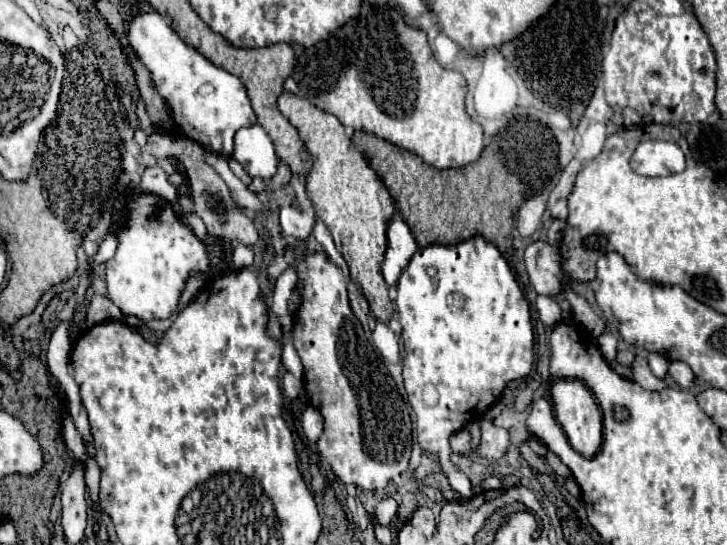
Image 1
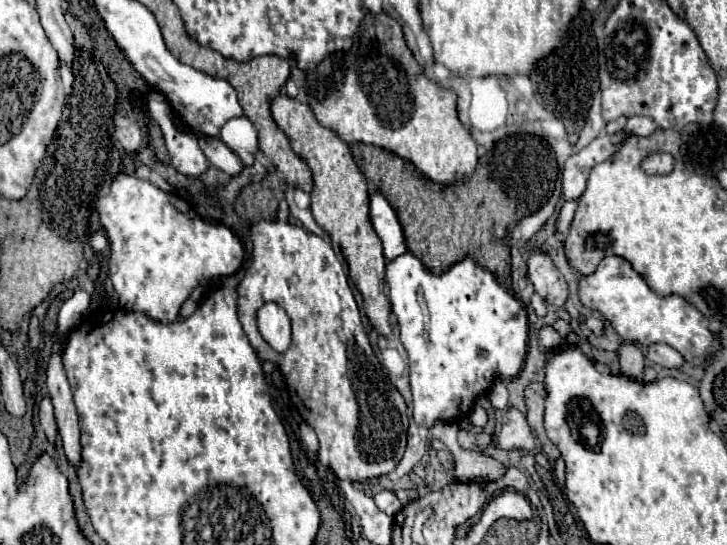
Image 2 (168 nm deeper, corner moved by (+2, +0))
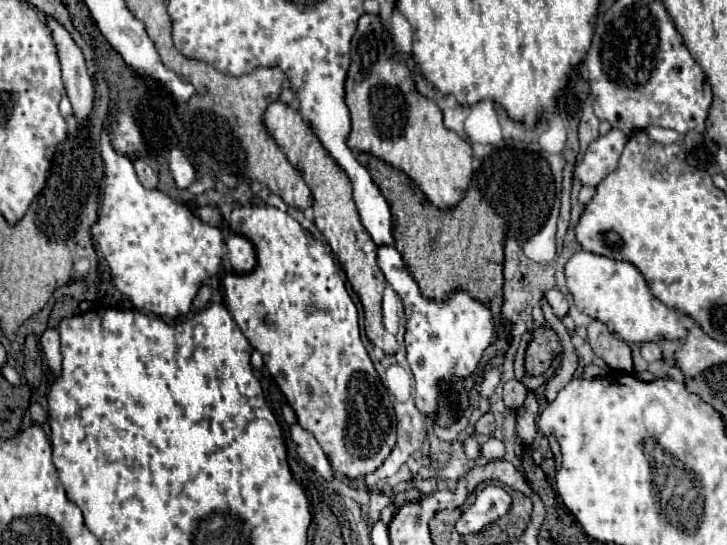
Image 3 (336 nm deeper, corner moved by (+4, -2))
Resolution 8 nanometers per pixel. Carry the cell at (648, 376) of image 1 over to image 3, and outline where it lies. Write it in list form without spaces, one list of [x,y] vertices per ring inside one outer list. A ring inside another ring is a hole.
[[[591,321],[587,327],[587,339],[595,355],[601,357],[611,369],[633,373],[631,347],[625,341],[613,337],[613,333],[601,321]]]

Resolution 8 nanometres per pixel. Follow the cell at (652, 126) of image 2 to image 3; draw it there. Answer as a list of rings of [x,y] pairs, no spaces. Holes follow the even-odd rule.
[[[645,127],[643,131],[649,135],[649,139],[659,141],[659,143],[673,143],[673,141],[679,141],[679,135],[677,135],[675,131],[671,131],[671,129],[661,129],[661,127]]]

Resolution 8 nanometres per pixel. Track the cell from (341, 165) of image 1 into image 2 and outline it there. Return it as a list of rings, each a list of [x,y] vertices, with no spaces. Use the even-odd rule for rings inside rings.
[[[279,95],[273,99],[271,115],[277,127],[289,137],[291,149],[309,165],[313,173],[313,191],[311,191],[311,211],[317,225],[329,233],[331,241],[341,247],[341,253],[349,265],[349,277],[357,285],[363,295],[365,313],[371,325],[379,335],[389,337],[389,313],[391,305],[385,295],[385,257],[379,237],[375,235],[369,221],[369,189],[365,177],[359,173],[349,147],[345,141],[337,137],[331,129],[323,127],[309,105],[291,99],[287,95]]]

